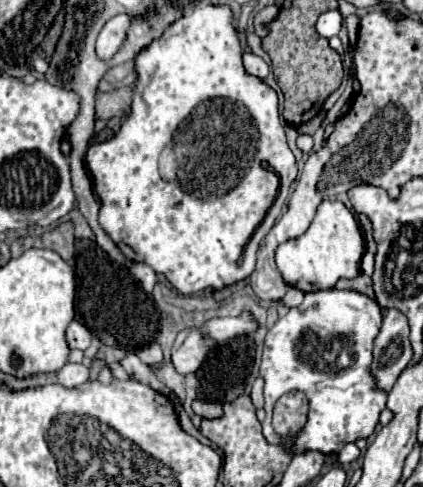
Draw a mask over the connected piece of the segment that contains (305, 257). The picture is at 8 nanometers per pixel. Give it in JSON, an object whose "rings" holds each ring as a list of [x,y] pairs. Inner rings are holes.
{"rings":[[[322,201],[308,231],[296,241],[284,243],[276,251],[276,265],[288,285],[300,291],[332,289],[338,279],[352,279],[360,271],[360,257],[364,253],[364,239],[356,217],[340,201]]]}

